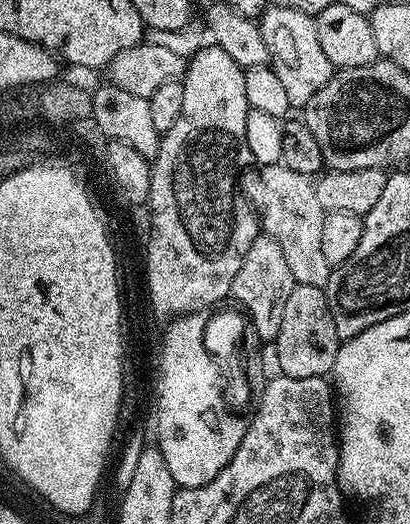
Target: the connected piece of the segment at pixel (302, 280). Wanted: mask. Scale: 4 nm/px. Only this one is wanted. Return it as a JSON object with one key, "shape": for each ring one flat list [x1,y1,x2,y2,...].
{"shape":[[281,162,261,166,260,173,262,173,261,231,271,236,280,245,280,250,284,250,284,259,288,262,288,270,292,270,295,284,325,288,332,265,328,258,324,258,322,249,321,237,326,213,316,198,314,180,304,174,296,174,296,170,288,170,288,166]]}

